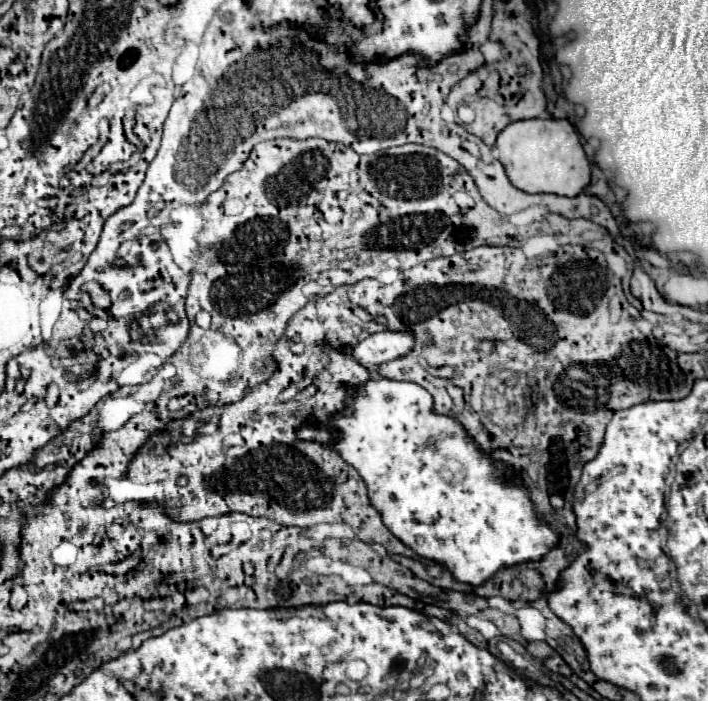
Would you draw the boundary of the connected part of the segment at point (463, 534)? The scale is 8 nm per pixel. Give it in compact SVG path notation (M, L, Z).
M371 379L367 381L365 387L359 387L359 389L353 389L351 391L351 405L337 413L333 417L333 427L335 431L327 429L325 425L317 425L317 427L303 427L297 431L297 435L301 439L309 439L309 441L321 441L323 445L327 447L335 447L341 457L353 465L359 475L363 477L365 485L367 485L367 491L369 491L369 499L373 503L373 507L381 513L383 517L383 523L389 527L389 531L399 537L407 547L411 547L419 557L425 557L425 559L433 559L433 561L443 561L447 565L447 569L453 573L453 577L457 581L463 581L463 583L469 583L469 585L481 585L483 581L487 581L491 575L495 575L499 569L503 567L509 567L509 565L515 565L515 563L525 563L525 561L533 561L533 559L541 559L551 547L557 545L559 541L559 533L555 529L551 529L549 525L545 525L543 521L537 519L535 511L533 511L533 503L527 499L525 495L525 489L521 487L519 479L511 479L511 481L505 481L505 479L499 479L499 471L497 467L493 465L491 459L487 459L485 455L481 455L475 447L475 443L467 437L465 429L463 427L455 427L453 419L451 417L445 417L445 415L437 415L433 413L433 399L429 395L427 389L423 389L421 385L417 383L411 383L411 381L389 381L389 379Z

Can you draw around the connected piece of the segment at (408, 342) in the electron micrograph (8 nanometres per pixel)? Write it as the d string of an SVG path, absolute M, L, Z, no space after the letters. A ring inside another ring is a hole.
M411 329L403 331L383 331L383 333L373 333L367 339L363 339L359 345L355 345L351 351L355 359L365 365L381 365L389 359L397 359L407 355L415 347L415 337Z

